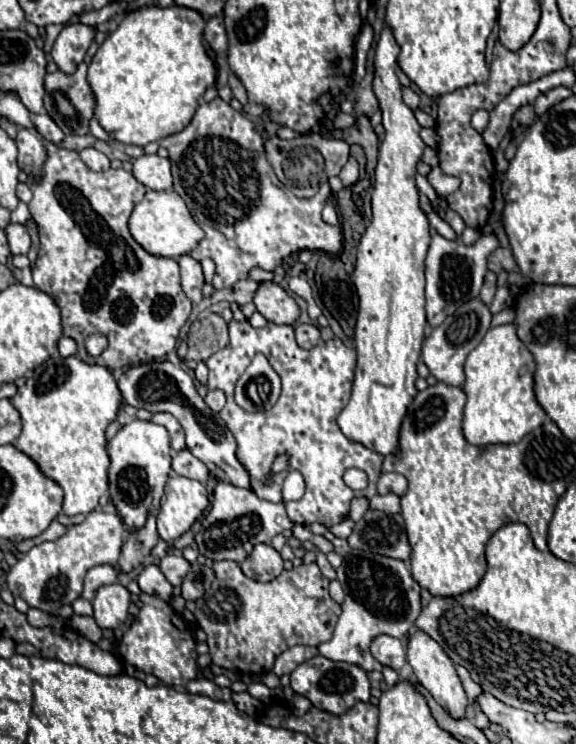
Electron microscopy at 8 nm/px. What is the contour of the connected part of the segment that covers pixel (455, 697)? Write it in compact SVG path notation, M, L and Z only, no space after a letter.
M421 630L413 632L409 638L409 644L407 644L407 662L411 664L415 678L429 690L429 694L437 700L439 706L443 706L443 710L449 710L449 714L453 714L453 718L465 718L467 704L469 704L467 694L453 668L453 662L449 660L449 656L441 650L441 646L433 638L429 638Z

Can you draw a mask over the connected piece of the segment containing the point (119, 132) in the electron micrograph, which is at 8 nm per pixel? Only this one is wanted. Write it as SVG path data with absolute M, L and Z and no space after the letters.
M151 6L127 14L117 30L105 38L89 64L87 82L95 96L95 118L109 138L123 144L145 146L181 132L191 122L199 106L199 98L207 86L215 84L215 66L203 46L203 28L205 18L195 10L179 6Z

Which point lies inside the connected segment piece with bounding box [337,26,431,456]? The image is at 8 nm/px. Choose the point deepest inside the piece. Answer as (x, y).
(388, 275)

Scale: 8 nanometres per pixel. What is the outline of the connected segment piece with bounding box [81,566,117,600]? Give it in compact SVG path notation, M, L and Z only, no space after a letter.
M95 566L85 576L85 588L83 588L81 596L85 600L93 600L99 586L113 584L115 580L117 580L117 570L113 566Z

